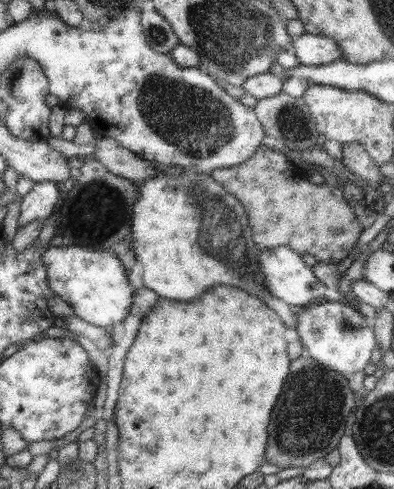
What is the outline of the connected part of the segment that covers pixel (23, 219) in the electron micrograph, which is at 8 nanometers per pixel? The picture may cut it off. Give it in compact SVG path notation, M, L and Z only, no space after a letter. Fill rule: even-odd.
M55 182L34 183L31 190L19 201L17 230L35 220L44 221L59 201L61 186Z

